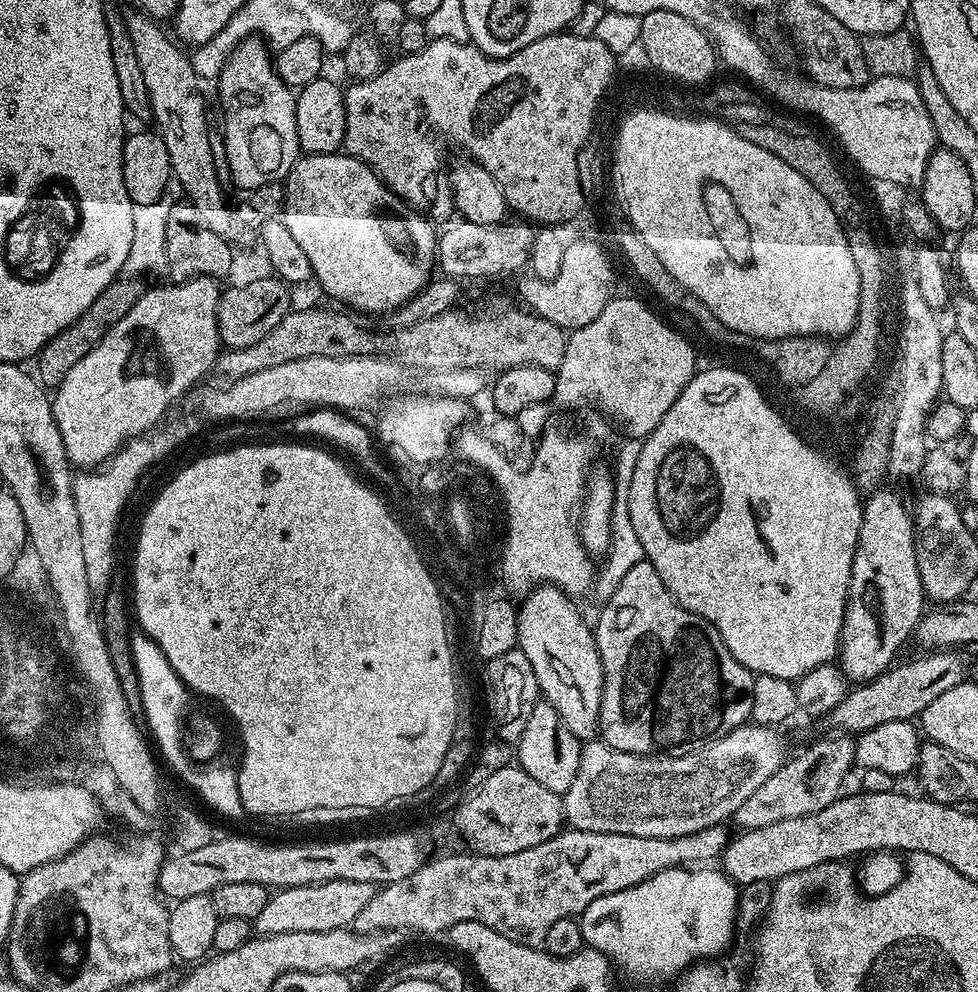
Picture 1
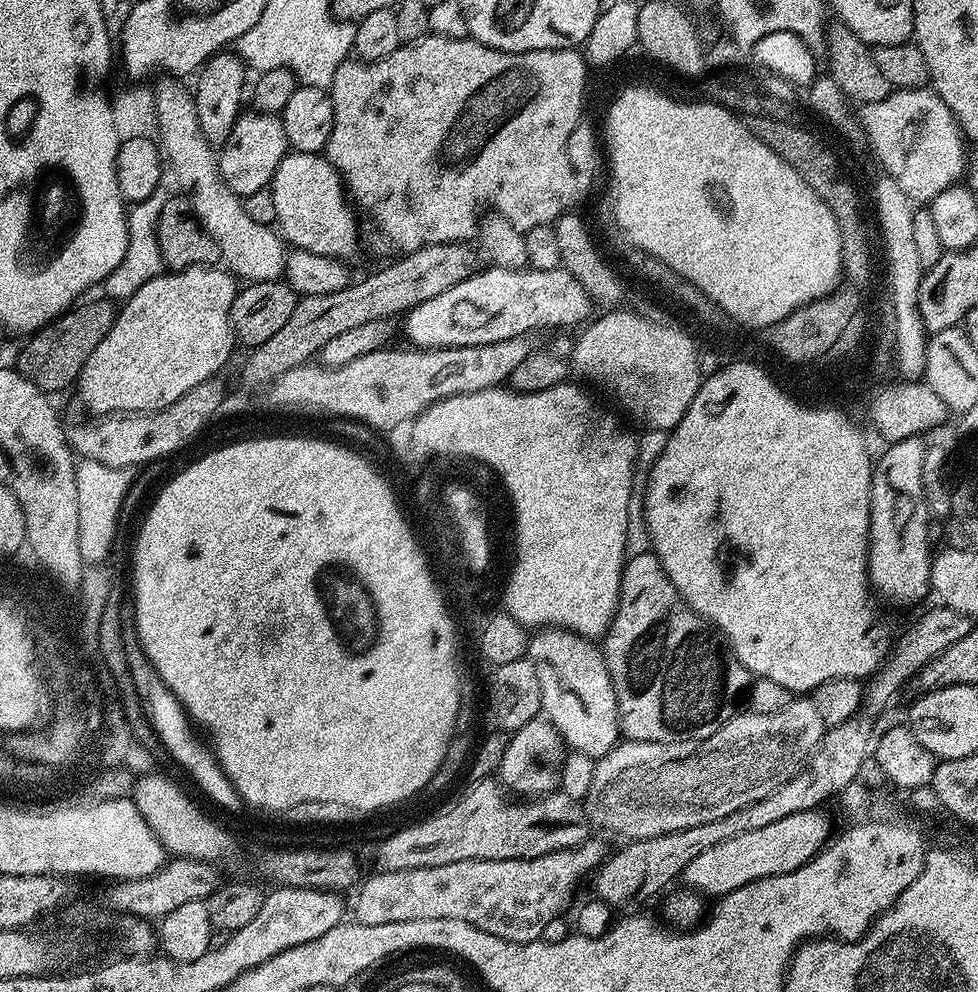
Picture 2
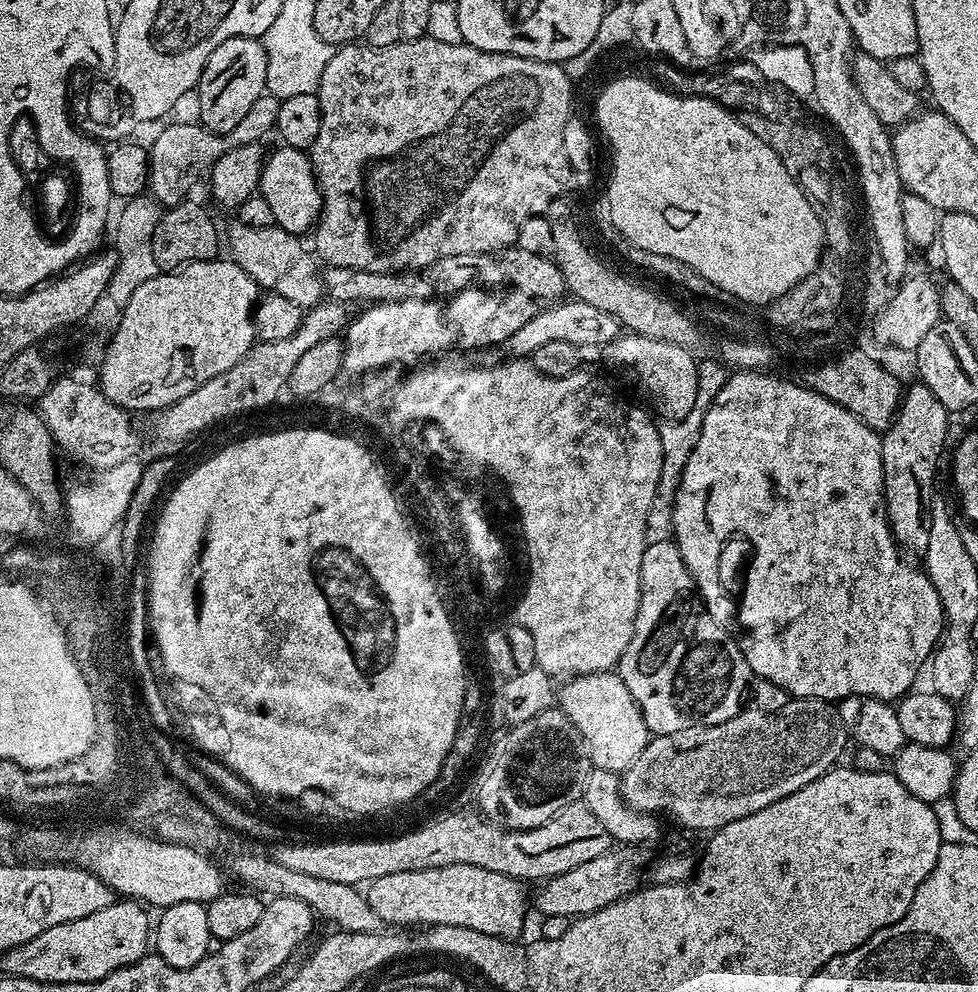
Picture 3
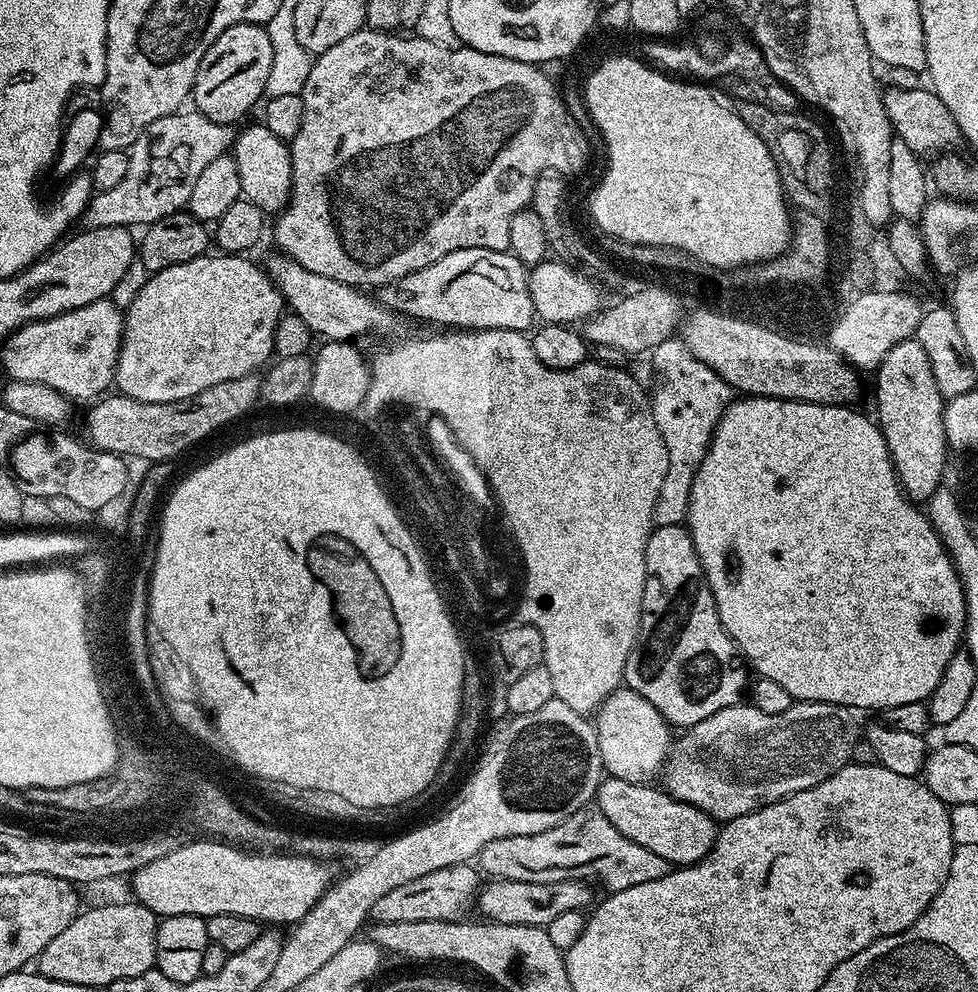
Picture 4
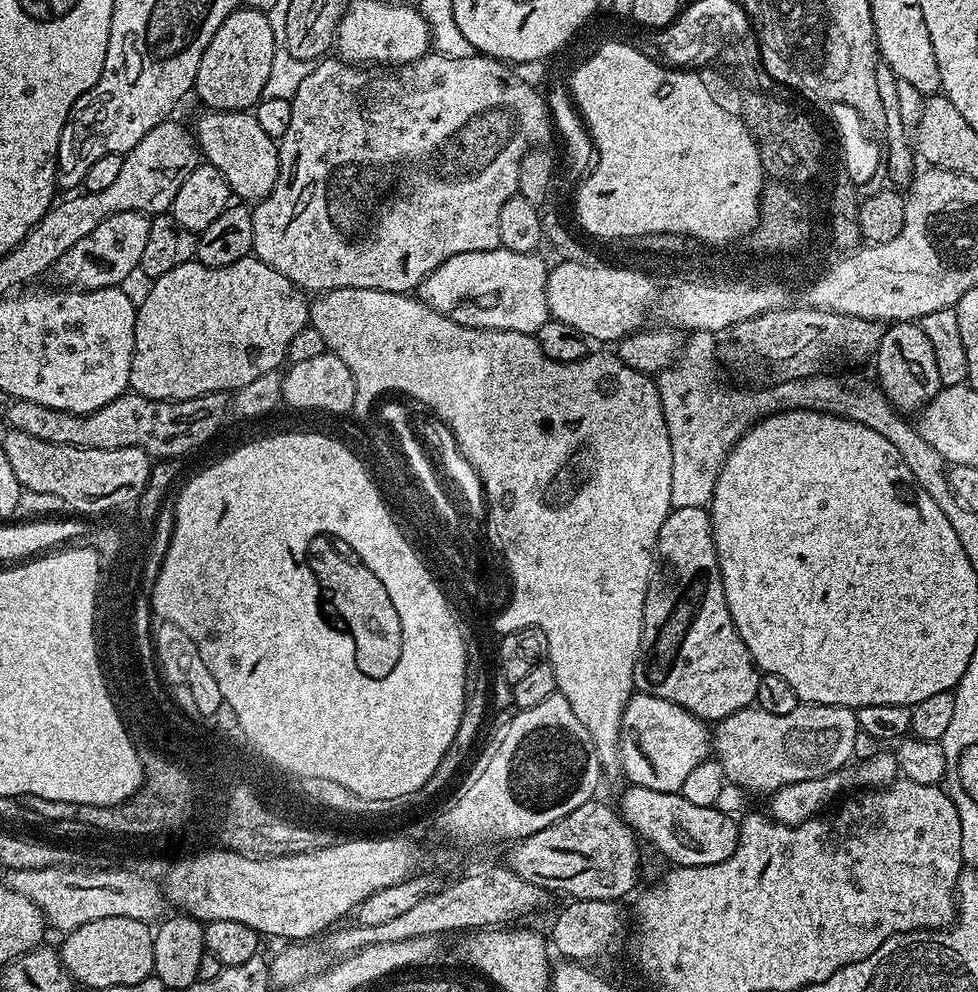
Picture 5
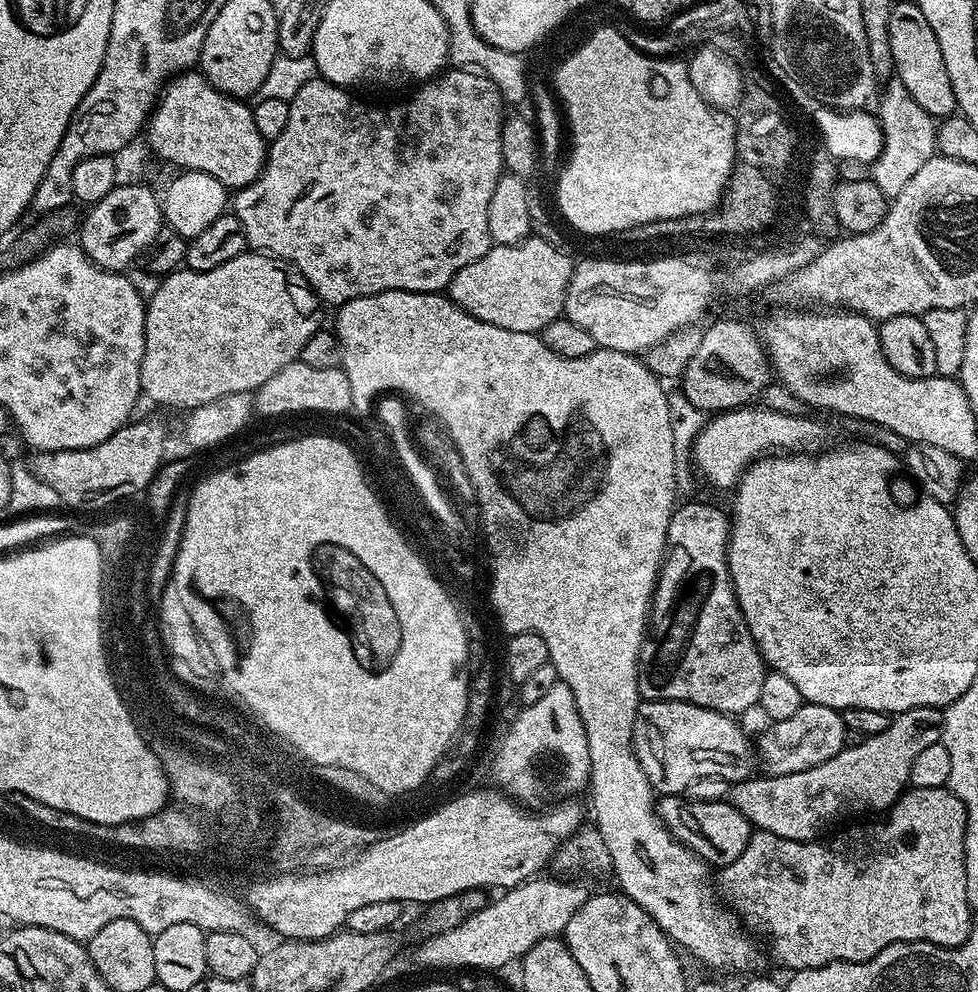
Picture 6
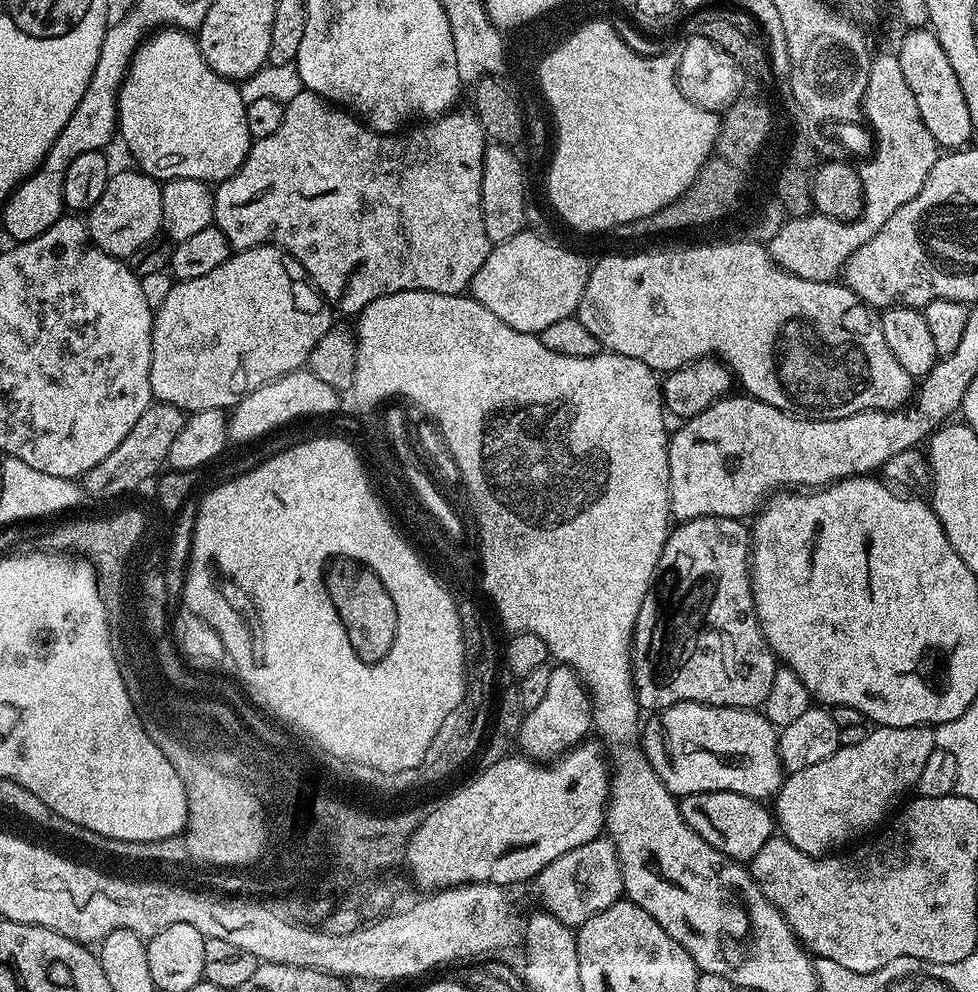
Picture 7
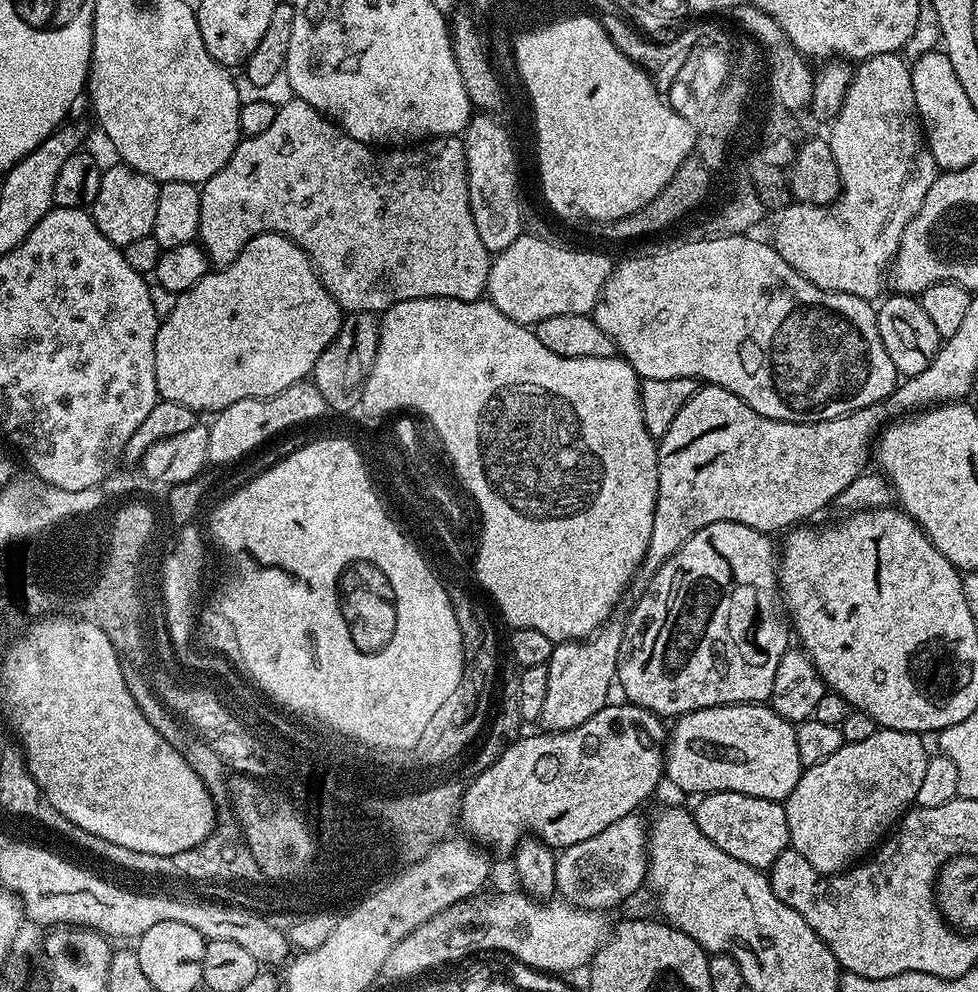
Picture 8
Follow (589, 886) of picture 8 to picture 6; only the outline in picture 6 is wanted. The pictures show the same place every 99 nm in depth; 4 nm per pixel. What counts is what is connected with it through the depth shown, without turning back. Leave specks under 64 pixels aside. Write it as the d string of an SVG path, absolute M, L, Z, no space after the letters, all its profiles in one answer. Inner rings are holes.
M533 878L517 888L509 888L496 901L485 903L472 916L467 916L458 926L440 932L437 936L428 936L425 944L417 950L416 956L428 968L504 968L511 960L519 961L540 939L559 937L566 922L578 914L578 910L588 901L590 889L584 882L573 882L568 878L540 880Z

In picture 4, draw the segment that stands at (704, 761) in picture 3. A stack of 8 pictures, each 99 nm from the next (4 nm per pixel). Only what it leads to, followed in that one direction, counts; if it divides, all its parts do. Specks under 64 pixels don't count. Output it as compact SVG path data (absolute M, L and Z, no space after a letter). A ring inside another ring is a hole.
M817 700L794 702L786 714L762 714L762 710L750 702L732 704L675 737L662 769L662 787L674 799L710 814L717 822L750 814L790 794L818 786L818 782L830 778L849 763L852 747L858 739L856 720L852 716L855 715L851 708L843 708L841 704L823 704Z

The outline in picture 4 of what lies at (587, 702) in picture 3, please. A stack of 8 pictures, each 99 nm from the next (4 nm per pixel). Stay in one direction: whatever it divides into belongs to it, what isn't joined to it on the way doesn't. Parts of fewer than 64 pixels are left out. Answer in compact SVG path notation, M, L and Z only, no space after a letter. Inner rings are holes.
M621 686L605 698L594 716L594 727L600 757L608 776L622 778L626 782L646 784L661 775L665 760L668 759L668 749L674 743L673 733L667 720L642 698L634 689Z

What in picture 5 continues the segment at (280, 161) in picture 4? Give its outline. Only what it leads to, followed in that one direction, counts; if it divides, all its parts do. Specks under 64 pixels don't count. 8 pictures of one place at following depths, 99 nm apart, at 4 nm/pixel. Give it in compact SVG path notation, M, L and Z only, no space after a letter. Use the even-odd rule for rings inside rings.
M215 110L201 111L201 116L196 120L196 128L194 127L197 143L200 146L200 150L203 159L216 167L217 170L224 175L228 188L232 191L233 197L239 198L244 202L259 202L265 200L267 196L274 190L274 184L278 182L278 170L280 169L280 149L277 141L270 138L270 134L266 134L266 130L262 130L262 126L258 126L258 118L251 111L247 112L217 112Z

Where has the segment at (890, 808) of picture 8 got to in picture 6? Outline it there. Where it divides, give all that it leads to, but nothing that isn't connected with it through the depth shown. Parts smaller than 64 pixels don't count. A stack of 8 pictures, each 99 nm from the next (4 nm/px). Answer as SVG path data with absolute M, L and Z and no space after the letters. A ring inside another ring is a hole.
M920 706L914 710L897 712L889 719L882 734L866 736L862 746L843 747L838 754L834 754L834 758L826 758L822 766L810 766L810 770L802 770L798 774L760 774L760 777L757 775L755 778L733 783L732 793L727 793L726 799L736 807L738 814L750 821L753 829L778 834L778 838L812 842L819 837L816 836L819 832L826 831L835 820L840 820L843 816L852 816L855 812L887 813L909 787L914 758L918 758L918 754L922 754L926 746L941 743L943 731L944 713L941 709Z

